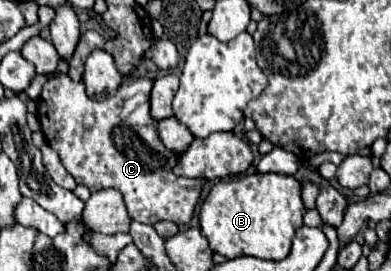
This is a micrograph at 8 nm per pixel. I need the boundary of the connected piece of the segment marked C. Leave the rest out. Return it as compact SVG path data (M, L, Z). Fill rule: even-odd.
M68 73L48 75L48 81L42 85L36 115L38 115L40 129L42 129L48 145L60 155L62 165L76 179L78 185L86 185L92 193L106 189L106 187L118 189L124 195L128 215L134 221L154 225L162 219L166 219L176 225L186 225L186 223L190 223L190 219L194 215L194 207L200 199L202 181L178 177L172 173L172 167L178 163L178 155L174 151L166 149L156 133L156 119L150 117L150 101L148 101L150 89L152 89L150 79L136 79L128 85L120 85L116 95L102 99L102 101L94 101L86 95L84 83L72 81L68 77ZM84 115L96 117L96 125L92 127L92 131L84 129Z

